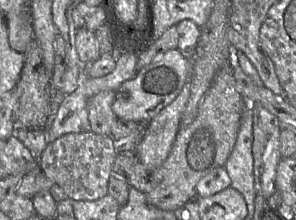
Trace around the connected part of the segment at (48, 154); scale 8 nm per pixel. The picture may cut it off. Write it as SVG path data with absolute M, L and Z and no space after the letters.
M92 131L67 133L47 144L38 158L38 164L43 174L64 190L67 198L95 201L108 195L108 181L117 153L117 144L111 136Z

